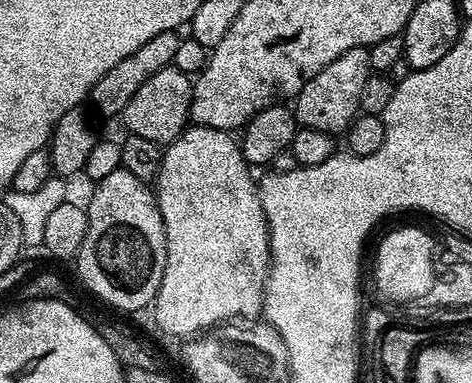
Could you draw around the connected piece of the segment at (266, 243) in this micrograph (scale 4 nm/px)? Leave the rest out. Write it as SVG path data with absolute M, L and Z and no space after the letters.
M189 125L185 127L183 133L176 138L176 140L170 144L167 144L163 148L161 157L160 157L160 168L156 174L154 180L154 194L156 197L156 204L158 209L162 213L162 225L166 229L166 269L162 269L164 273L164 287L159 287L158 289L158 317L160 323L164 323L164 327L168 327L168 331L173 331L179 335L188 335L188 331L196 331L196 327L208 327L208 323L215 328L227 324L229 321L236 321L239 315L252 315L248 317L256 317L261 314L263 305L264 305L264 286L268 280L268 268L272 262L272 250L270 249L270 241L268 240L268 222L266 221L266 213L262 213L262 201L260 200L260 189L257 183L257 180L252 179L253 168L245 161L243 153L240 152L240 144L233 136L226 131L219 131L218 129L210 129L209 127L201 127L199 125Z

